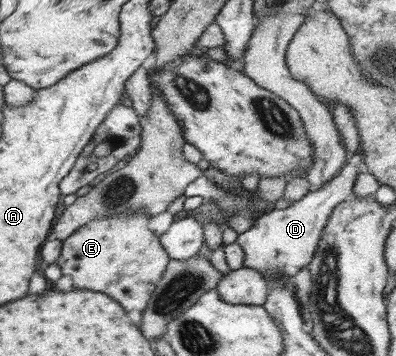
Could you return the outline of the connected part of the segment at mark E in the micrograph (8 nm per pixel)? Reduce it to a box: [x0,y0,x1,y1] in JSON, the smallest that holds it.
[56,210,171,315]

